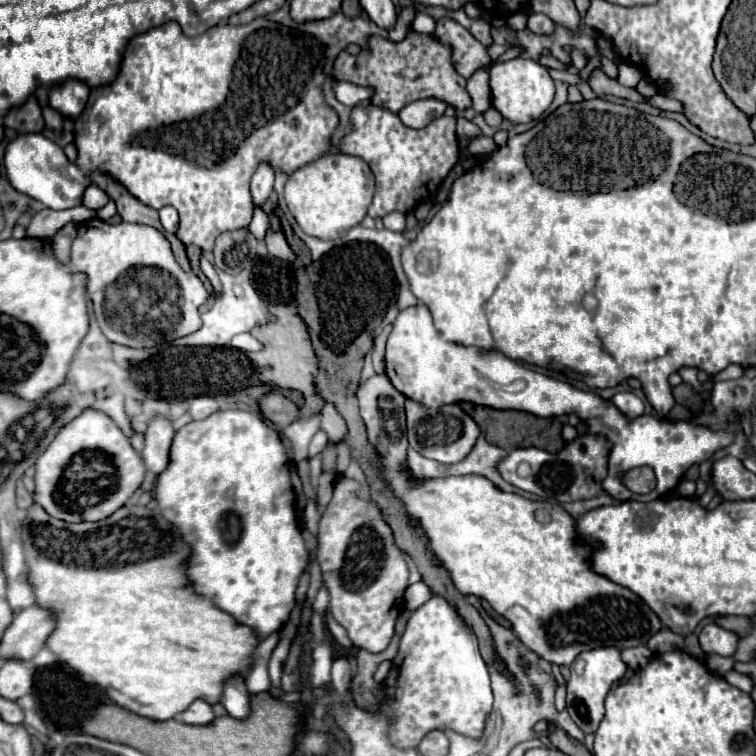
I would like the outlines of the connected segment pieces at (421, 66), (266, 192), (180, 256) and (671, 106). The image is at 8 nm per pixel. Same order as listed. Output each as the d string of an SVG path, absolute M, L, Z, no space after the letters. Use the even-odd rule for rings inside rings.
M410 31L408 37L400 43L382 37L372 37L370 49L360 51L360 55L356 57L342 51L334 61L332 73L336 81L350 81L354 85L374 87L376 93L372 97L372 103L394 113L398 113L404 105L416 99L428 97L440 99L456 111L472 107L472 99L466 91L466 79L458 75L450 63L450 49L438 39L430 35L420 35L416 31Z
M260 163L260 167L256 169L252 183L250 183L250 193L252 193L252 201L256 207L262 207L264 201L270 197L272 193L272 185L274 185L274 171L268 163Z
M168 233L166 235L168 237L168 241L170 241L170 245L172 245L172 251L174 251L174 257L176 257L176 261L180 263L180 267L184 269L184 271L190 271L190 263L188 263L188 257L186 257L186 249L184 249L184 243L174 235L174 233Z
M662 95L650 97L650 103L656 105L658 109L664 109L664 111L678 111L678 113L684 111L684 105L678 99L670 99L670 97L662 97Z

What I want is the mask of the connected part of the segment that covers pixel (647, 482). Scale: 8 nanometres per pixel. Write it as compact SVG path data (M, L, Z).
M636 467L622 477L626 487L634 487L634 493L648 493L654 489L654 471L650 467Z

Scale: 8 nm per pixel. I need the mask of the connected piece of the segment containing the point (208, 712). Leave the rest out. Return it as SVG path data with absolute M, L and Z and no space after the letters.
M198 699L198 701L194 701L186 711L182 711L182 713L178 715L178 719L184 721L184 723L188 723L188 725L208 725L208 723L212 723L216 717L214 717L212 707L210 707L206 701Z

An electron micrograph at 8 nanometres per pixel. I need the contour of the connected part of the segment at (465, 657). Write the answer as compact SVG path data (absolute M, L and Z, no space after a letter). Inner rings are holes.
M432 595L422 607L418 607L408 619L406 633L400 643L398 657L392 661L392 671L384 681L384 693L392 707L396 721L390 727L390 741L396 747L416 747L422 737L434 729L450 727L462 735L478 737L484 731L486 715L492 711L492 689L484 659L478 651L478 641L472 629L456 613L456 609L440 595Z

